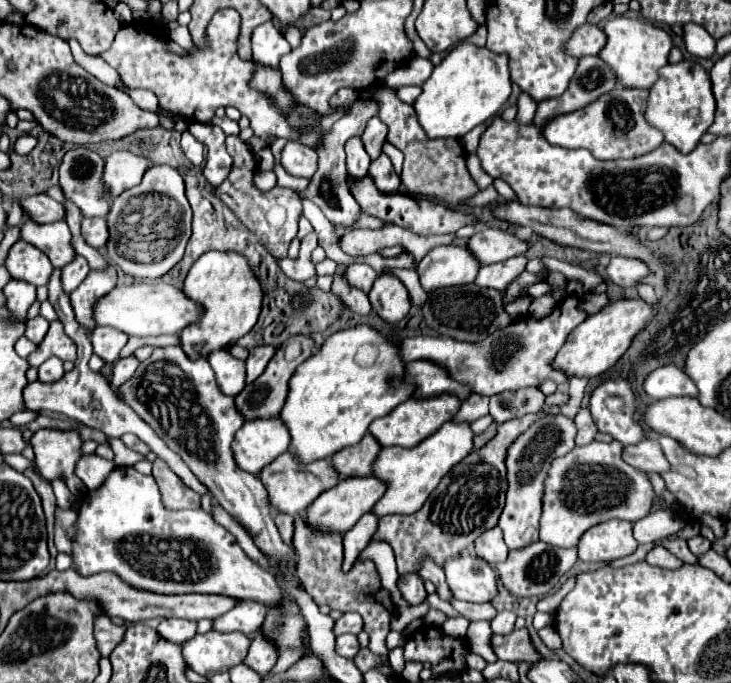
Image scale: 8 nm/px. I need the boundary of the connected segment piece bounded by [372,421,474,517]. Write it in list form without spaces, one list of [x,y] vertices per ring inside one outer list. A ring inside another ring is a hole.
[[[448,421],[444,423],[436,433],[432,433],[428,439],[420,441],[416,447],[384,447],[374,463],[374,475],[388,481],[388,491],[384,497],[374,505],[372,513],[378,517],[384,515],[412,515],[416,513],[428,495],[438,487],[440,479],[456,465],[460,463],[466,455],[472,453],[472,441],[474,441],[474,431],[470,429],[470,423],[462,421]]]

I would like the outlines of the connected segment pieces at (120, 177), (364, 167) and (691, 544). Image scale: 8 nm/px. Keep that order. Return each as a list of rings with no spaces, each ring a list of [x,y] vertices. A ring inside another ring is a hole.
[[[118,151],[106,157],[102,183],[108,189],[108,197],[114,199],[114,195],[120,195],[122,191],[138,185],[148,167],[150,163],[146,159],[128,151]]]
[[[352,137],[346,143],[346,167],[348,167],[348,175],[352,179],[364,179],[364,175],[368,175],[368,165],[370,165],[370,157],[364,151],[364,145],[362,145],[360,137]]]
[[[692,537],[686,541],[688,543],[688,549],[694,553],[694,555],[702,555],[710,549],[710,541],[704,539],[704,537]]]

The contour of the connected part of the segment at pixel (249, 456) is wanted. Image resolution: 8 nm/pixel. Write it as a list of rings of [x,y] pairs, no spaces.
[[[278,417],[252,419],[236,431],[232,451],[240,469],[258,475],[278,455],[288,451],[288,445],[288,429]]]

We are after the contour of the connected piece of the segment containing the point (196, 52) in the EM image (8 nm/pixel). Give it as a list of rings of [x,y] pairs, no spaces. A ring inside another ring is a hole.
[[[220,9],[208,25],[208,49],[194,47],[188,57],[178,57],[166,51],[166,39],[154,33],[150,25],[128,25],[122,27],[114,39],[114,45],[100,55],[108,65],[112,65],[128,89],[148,89],[156,93],[160,107],[182,113],[188,119],[206,123],[214,117],[218,107],[236,107],[242,115],[250,119],[250,129],[258,137],[268,137],[270,133],[284,139],[298,139],[300,131],[290,125],[288,115],[272,103],[262,91],[250,87],[254,75],[254,63],[244,63],[238,57],[236,39],[240,33],[240,15],[234,9]]]

